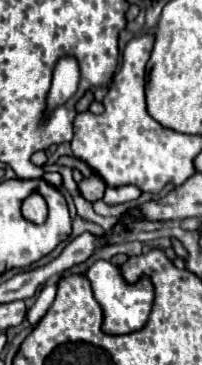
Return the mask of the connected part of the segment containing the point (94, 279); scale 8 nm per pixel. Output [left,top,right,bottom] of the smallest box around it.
[86,260,154,336]

